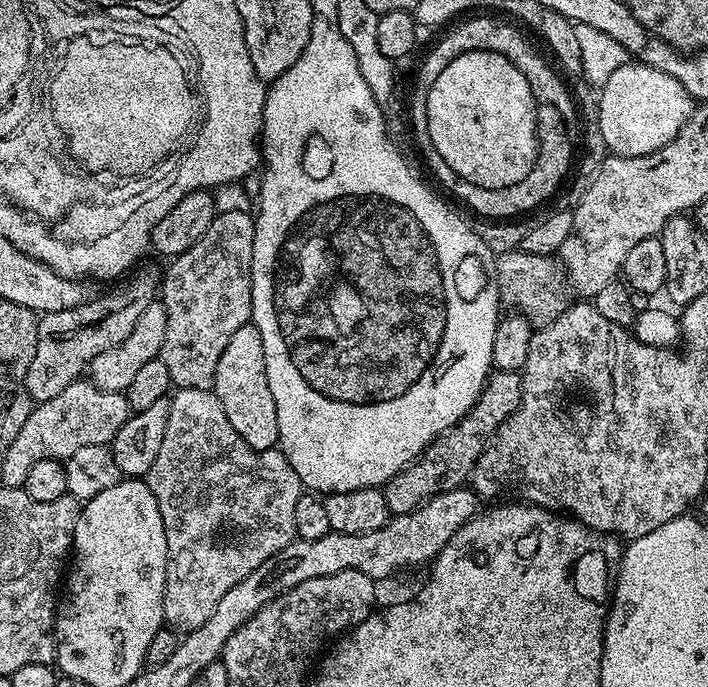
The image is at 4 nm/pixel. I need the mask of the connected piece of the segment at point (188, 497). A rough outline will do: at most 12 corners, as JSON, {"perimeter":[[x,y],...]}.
{"perimeter":[[215,391],[168,400],[146,483],[164,623],[193,632],[297,539],[302,485]]}

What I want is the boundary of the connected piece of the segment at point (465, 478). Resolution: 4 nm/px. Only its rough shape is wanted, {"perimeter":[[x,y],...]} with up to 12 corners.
{"perimeter":[[493,371],[471,410],[383,484],[392,516],[467,485],[518,410],[520,372]]}

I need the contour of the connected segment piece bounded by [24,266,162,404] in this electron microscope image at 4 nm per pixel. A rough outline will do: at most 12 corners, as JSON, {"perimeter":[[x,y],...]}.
{"perimeter":[[159,267],[74,310],[39,317],[24,379],[45,404],[130,338]]}

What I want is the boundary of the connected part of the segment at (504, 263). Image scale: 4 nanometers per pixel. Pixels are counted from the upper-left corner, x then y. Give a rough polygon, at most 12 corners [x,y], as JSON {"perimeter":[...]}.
{"perimeter":[[497,255],[505,309],[533,329],[562,318],[570,285],[553,257]]}

